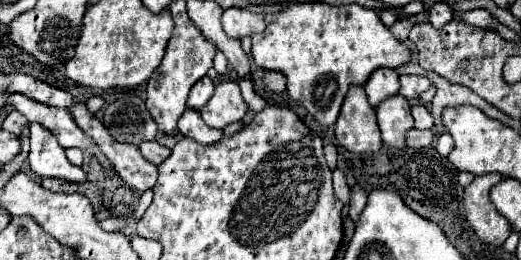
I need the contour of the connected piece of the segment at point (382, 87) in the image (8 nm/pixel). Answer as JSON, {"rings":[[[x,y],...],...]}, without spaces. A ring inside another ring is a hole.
{"rings":[[[375,69],[365,83],[365,93],[369,97],[369,103],[377,107],[379,101],[383,101],[389,95],[395,95],[399,89],[399,75],[395,69]]]}

